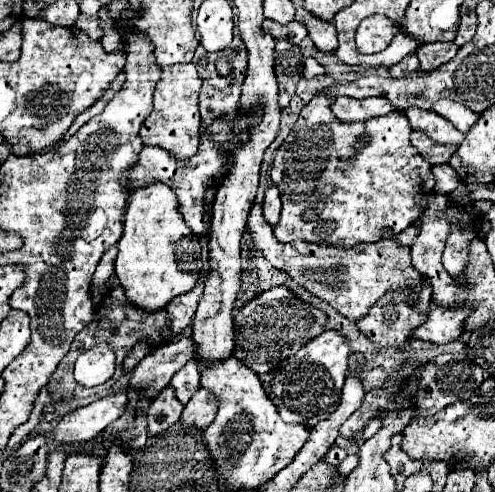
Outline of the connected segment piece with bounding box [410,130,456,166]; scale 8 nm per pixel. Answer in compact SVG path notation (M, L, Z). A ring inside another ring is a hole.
M412 130L410 142L418 150L418 154L422 154L424 160L428 160L432 166L446 164L450 156L456 152L454 144L434 144L422 130Z

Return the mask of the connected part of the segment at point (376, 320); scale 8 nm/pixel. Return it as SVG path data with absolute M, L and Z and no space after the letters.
M422 278L422 290L418 294L418 302L414 302L414 306L410 306L410 302L406 302L406 294L398 294L398 290L390 290L390 294L384 294L372 308L370 312L360 318L356 324L358 328L378 346L378 348L384 348L384 346L402 346L408 338L410 338L410 332L412 328L420 326L426 312L430 310L430 294L432 294L432 288L430 288L430 282L428 278Z

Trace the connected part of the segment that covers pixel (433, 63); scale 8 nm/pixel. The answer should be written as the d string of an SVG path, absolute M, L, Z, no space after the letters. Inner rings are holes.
M432 42L432 44L422 44L416 50L416 56L420 60L422 70L434 70L452 60L456 50L458 46L454 42Z

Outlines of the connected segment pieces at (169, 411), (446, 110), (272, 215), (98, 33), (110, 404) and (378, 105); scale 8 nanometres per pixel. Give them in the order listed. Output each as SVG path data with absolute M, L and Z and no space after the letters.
M166 386L158 398L154 398L148 410L148 436L156 436L168 430L172 424L178 422L184 406L174 396L174 388Z
M438 100L438 102L434 102L432 110L436 114L440 114L442 118L446 118L448 122L452 122L464 134L478 120L478 114L474 114L468 106L462 106L458 102L454 102L454 100Z
M272 186L272 188L266 190L266 196L264 196L264 218L272 226L280 218L280 192L278 192L276 186Z
M80 16L78 20L76 20L76 26L78 28L82 28L90 38L94 38L94 40L102 40L102 36L104 33L100 30L100 24L98 24L98 18L86 18L86 16Z
M126 388L118 394L104 396L88 406L68 412L58 426L48 434L54 444L76 444L96 438L110 422L114 422L126 406Z
M338 96L332 104L332 112L342 122L366 122L372 116L382 116L392 112L394 108L386 98L350 98L350 96Z

